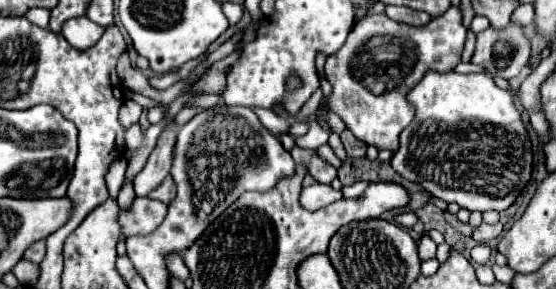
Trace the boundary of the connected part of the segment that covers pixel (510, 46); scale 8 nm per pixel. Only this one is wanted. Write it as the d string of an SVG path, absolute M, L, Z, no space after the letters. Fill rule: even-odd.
M509 22L509 26L503 30L489 26L477 34L477 48L471 62L485 66L495 76L511 80L521 72L529 56L531 40L525 36L523 26ZM497 40L501 40L501 52L495 52Z

